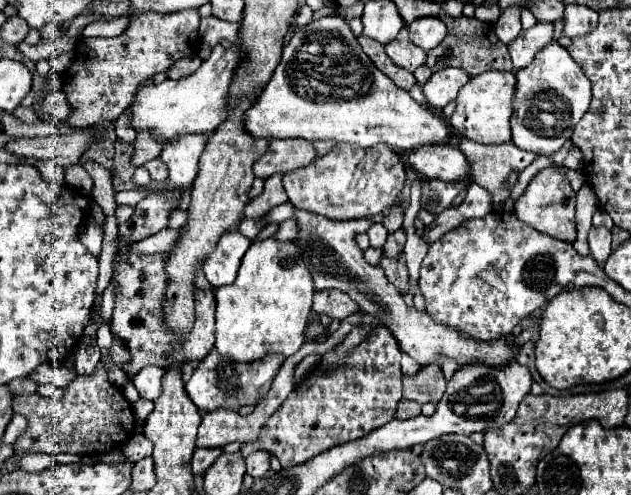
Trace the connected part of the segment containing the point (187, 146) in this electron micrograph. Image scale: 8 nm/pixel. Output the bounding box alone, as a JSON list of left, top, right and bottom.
[160,135,208,189]

